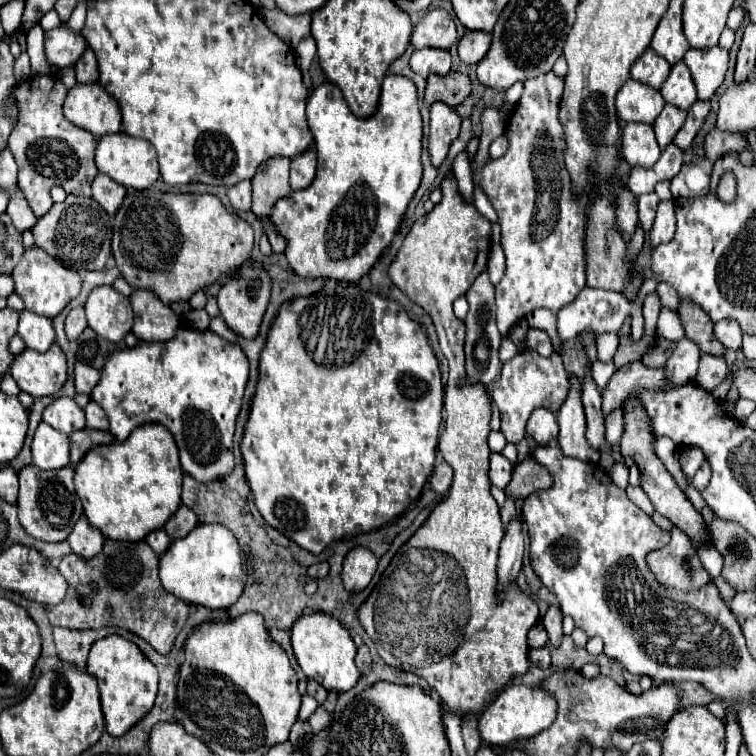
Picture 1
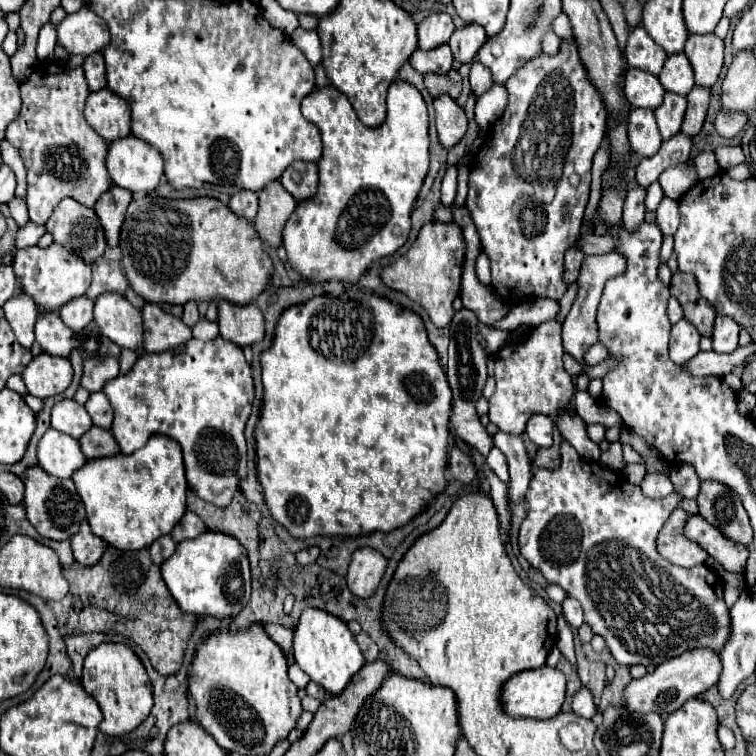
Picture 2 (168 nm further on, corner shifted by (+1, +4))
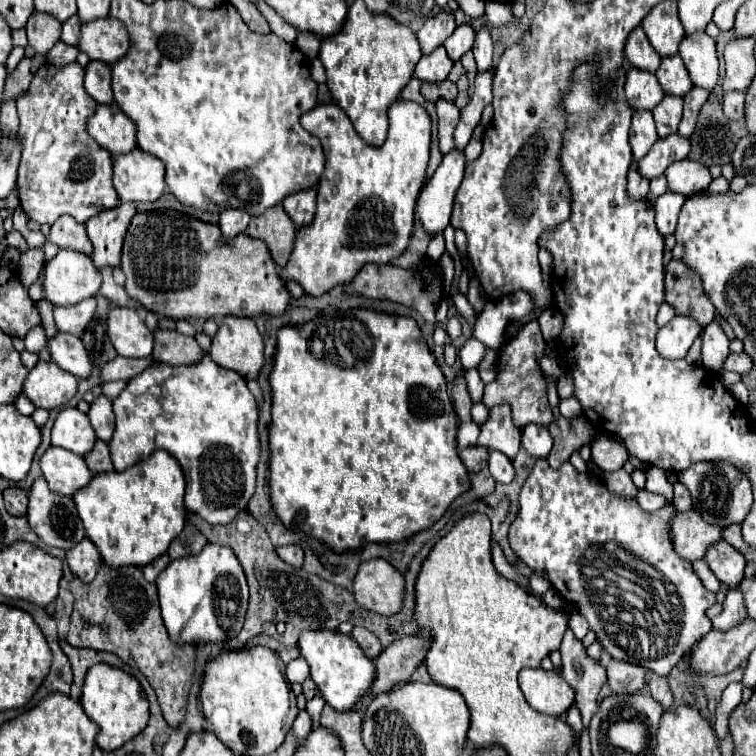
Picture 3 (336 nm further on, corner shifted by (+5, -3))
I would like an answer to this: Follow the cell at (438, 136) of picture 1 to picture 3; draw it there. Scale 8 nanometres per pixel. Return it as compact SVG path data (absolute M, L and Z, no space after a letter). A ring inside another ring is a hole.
M438 99L436 101L436 109L438 109L438 139L440 139L440 151L446 155L454 147L454 127L458 125L460 109L454 103L446 101L446 99Z

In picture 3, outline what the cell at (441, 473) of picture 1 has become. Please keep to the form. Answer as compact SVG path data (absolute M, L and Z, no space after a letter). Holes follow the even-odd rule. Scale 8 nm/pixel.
M470 445L470 447L466 447L466 449L462 449L462 451L460 451L460 459L464 461L466 469L468 469L470 473L474 473L474 471L480 471L482 467L486 467L488 453L490 453L490 451L488 451L486 447Z

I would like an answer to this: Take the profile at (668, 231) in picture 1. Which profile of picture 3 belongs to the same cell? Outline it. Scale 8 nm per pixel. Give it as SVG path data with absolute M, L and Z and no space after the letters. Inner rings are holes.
M666 191L662 197L658 197L654 201L656 225L658 225L658 231L662 235L674 233L676 221L678 221L678 213L680 213L684 201L686 201L686 197L682 197L682 193L670 193L670 191Z

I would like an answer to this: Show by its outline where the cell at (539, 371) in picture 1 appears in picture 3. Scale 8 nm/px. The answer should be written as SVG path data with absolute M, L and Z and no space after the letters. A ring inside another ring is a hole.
M530 321L528 325L524 325L516 337L512 337L510 341L506 341L500 347L498 353L498 375L496 379L486 385L484 389L484 405L488 409L492 409L494 405L502 405L502 403L510 403L512 407L512 417L514 423L522 429L528 423L538 423L538 425L550 425L550 421L554 419L552 415L552 407L548 403L546 397L546 387L544 381L540 377L540 367L536 363L536 357L544 355L544 337L540 333L538 321Z

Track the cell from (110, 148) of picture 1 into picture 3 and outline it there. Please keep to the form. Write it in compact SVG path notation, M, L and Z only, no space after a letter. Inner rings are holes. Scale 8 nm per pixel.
M134 149L114 157L114 189L122 203L152 203L164 193L164 165L158 157Z

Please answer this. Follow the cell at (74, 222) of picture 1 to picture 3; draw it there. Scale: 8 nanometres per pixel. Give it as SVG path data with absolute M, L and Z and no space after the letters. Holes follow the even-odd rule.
M70 215L58 217L58 221L50 227L48 241L52 241L58 247L64 247L64 249L74 249L74 251L80 251L86 255L92 253L92 243L88 239L86 227L78 221L74 221Z

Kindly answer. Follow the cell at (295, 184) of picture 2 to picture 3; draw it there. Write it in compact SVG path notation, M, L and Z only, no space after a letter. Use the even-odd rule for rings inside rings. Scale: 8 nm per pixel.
M306 189L306 191L298 191L294 195L288 195L282 201L284 211L288 213L288 217L294 221L296 229L308 225L314 217L316 211L316 191L314 189Z

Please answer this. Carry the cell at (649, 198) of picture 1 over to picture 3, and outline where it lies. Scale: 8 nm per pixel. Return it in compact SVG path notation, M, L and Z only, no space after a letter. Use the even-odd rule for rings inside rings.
M656 177L656 179L650 179L650 201L658 199L664 191L668 191L668 185L666 185L666 177Z

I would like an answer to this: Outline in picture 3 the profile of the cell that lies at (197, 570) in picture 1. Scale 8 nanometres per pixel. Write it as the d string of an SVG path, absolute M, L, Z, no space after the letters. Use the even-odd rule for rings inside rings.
M208 543L200 555L170 561L158 575L156 587L164 627L176 645L228 643L240 633L248 607L248 585L230 547Z

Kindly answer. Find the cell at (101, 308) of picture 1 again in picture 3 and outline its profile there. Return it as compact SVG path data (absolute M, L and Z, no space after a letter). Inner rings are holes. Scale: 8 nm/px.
M118 307L108 315L108 337L120 357L142 359L154 349L154 335L138 311Z

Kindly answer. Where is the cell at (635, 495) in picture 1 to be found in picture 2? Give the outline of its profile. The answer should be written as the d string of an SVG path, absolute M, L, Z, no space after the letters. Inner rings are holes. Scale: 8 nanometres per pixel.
M646 474L640 488L650 498L666 498L674 492L674 486L672 486L670 478L664 476L664 474Z

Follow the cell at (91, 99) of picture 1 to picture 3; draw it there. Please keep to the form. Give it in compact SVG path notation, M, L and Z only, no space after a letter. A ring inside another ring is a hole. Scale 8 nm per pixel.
M114 103L98 105L94 117L88 119L88 133L98 141L98 145L108 149L112 157L122 155L122 153L130 153L132 149L136 149L136 125Z

